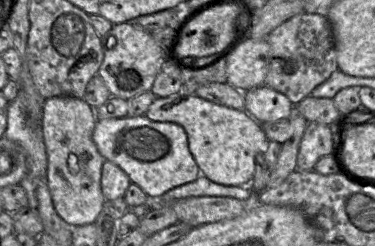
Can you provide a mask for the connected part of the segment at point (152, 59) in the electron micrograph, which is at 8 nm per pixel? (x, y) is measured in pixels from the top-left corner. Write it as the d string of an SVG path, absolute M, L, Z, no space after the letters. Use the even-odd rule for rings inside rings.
M132 22L114 24L111 30L101 37L104 58L98 74L107 85L111 96L131 99L145 91L149 91L164 63L163 48L153 39L152 34Z

